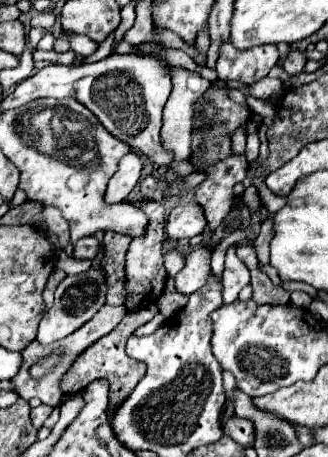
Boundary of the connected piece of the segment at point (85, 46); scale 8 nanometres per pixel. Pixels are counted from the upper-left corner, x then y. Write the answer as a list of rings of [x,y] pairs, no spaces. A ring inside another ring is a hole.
[[[62,30],[62,34],[68,38],[68,42],[70,42],[70,50],[76,52],[76,54],[90,56],[90,54],[98,48],[98,44],[90,42],[90,38],[86,38],[86,36],[82,36],[82,34],[70,34],[68,30]]]

